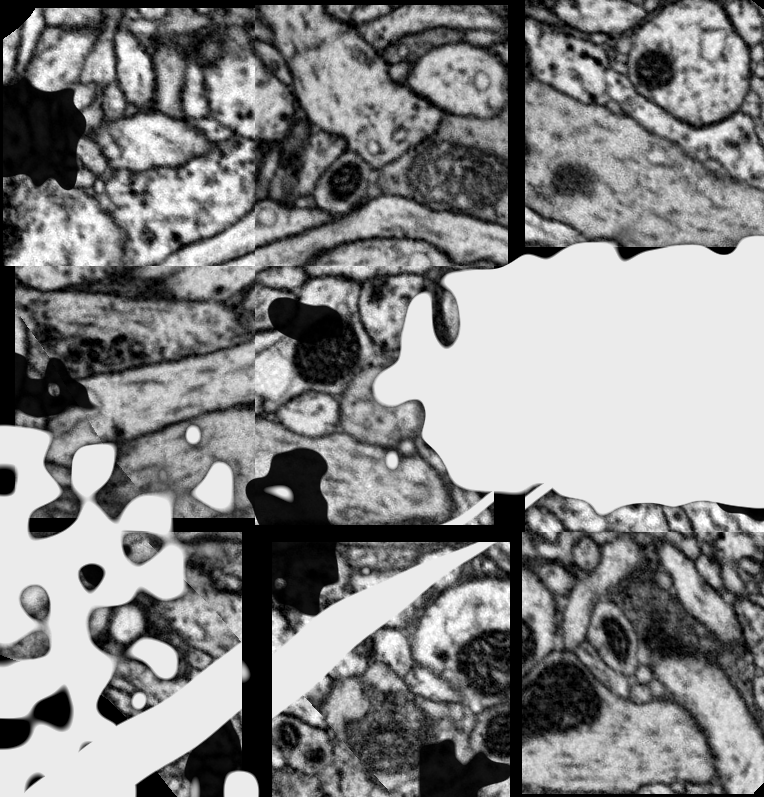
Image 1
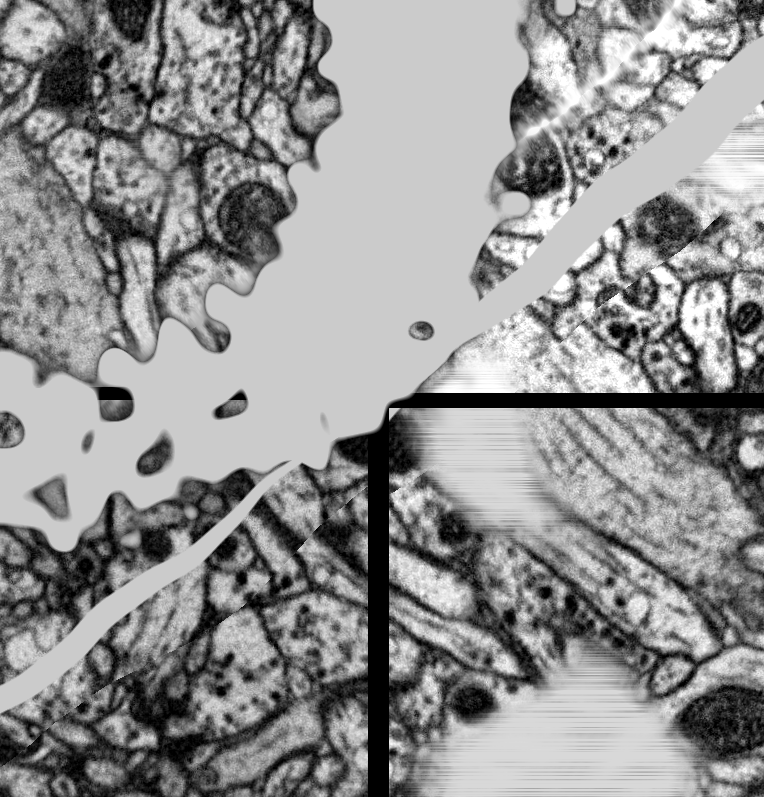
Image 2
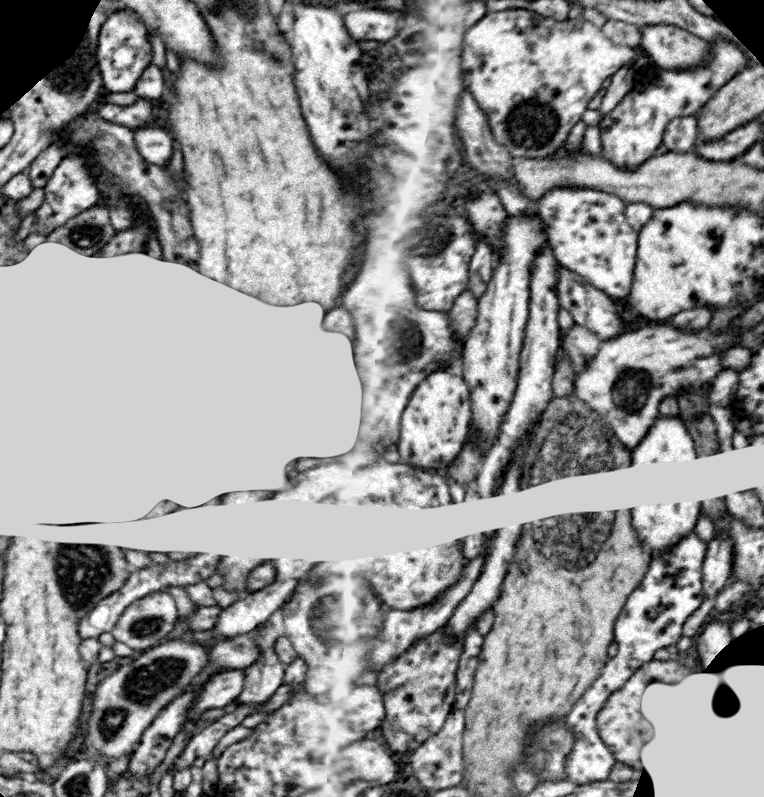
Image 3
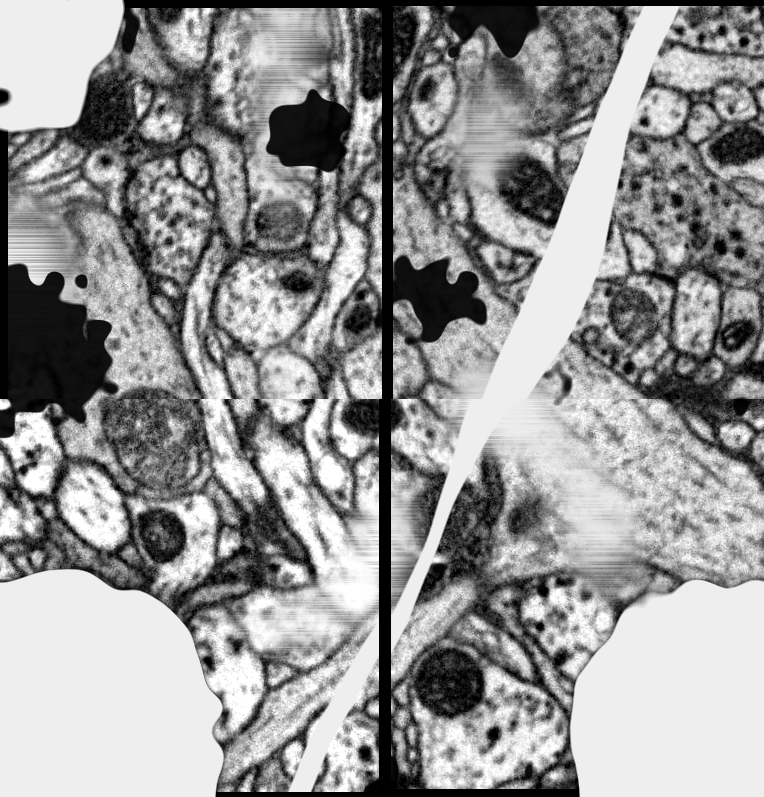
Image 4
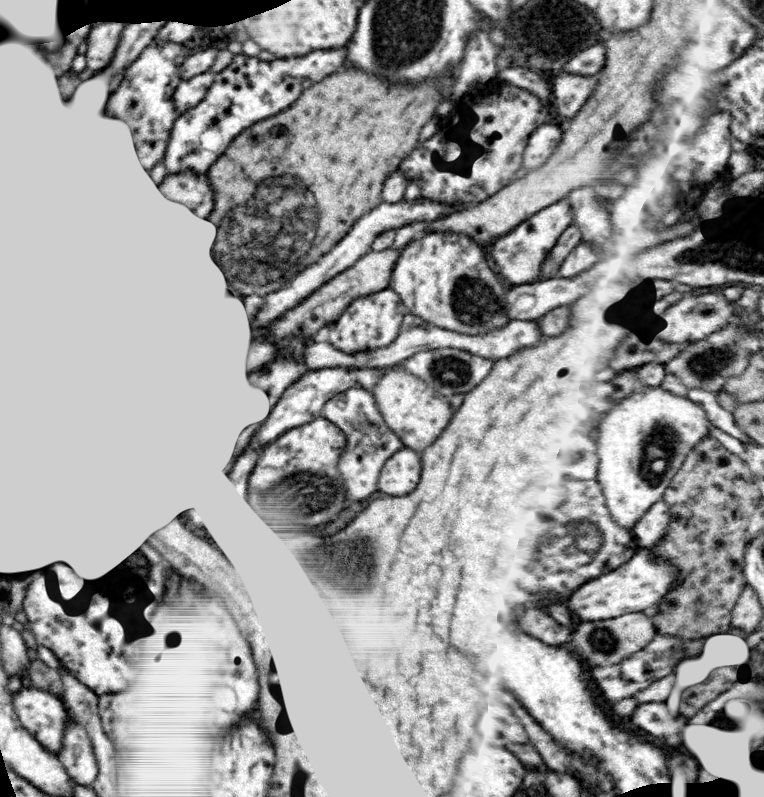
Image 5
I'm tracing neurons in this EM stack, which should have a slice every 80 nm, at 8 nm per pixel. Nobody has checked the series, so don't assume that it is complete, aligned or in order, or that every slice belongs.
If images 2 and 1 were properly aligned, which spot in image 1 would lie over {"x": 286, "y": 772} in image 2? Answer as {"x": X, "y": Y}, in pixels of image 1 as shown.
{"x": 138, "y": 61}

